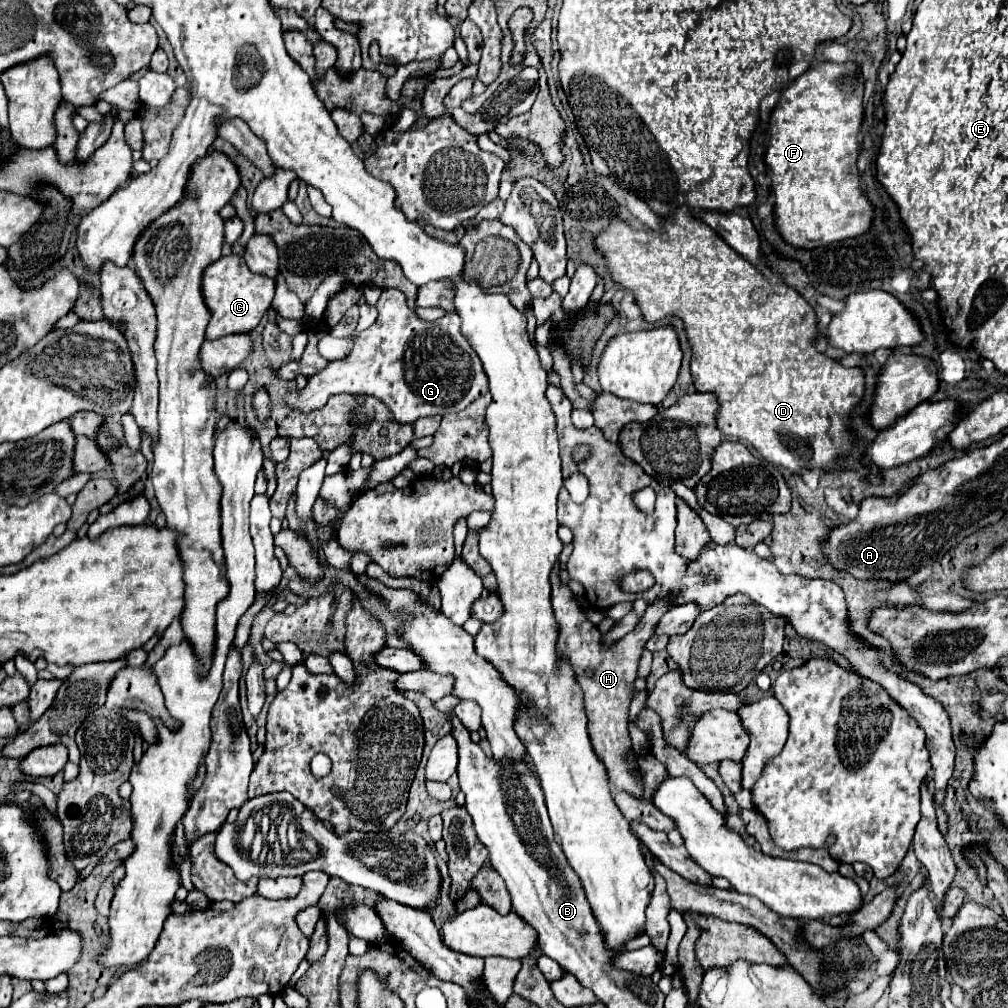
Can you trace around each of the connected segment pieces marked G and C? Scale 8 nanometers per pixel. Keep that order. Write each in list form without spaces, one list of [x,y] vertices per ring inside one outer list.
[[[383,289],[377,301],[377,311],[377,321],[353,339],[353,349],[349,351],[349,355],[345,355],[345,359],[329,361],[323,371],[307,377],[307,385],[303,389],[291,391],[283,397],[285,405],[291,411],[315,411],[323,407],[331,395],[337,393],[367,393],[381,399],[393,411],[397,423],[415,423],[417,419],[429,415],[457,413],[465,409],[469,403],[473,403],[479,395],[485,395],[489,391],[481,361],[477,359],[477,353],[469,347],[467,339],[459,331],[461,319],[457,313],[449,313],[433,323],[423,321],[417,317],[415,309],[407,307],[405,295],[397,289]]]
[[[229,255],[221,257],[217,263],[211,263],[205,269],[203,277],[203,299],[207,309],[211,311],[211,321],[205,331],[205,339],[219,339],[233,333],[249,333],[253,331],[275,297],[275,283],[265,275],[255,275],[245,267],[243,257]]]

